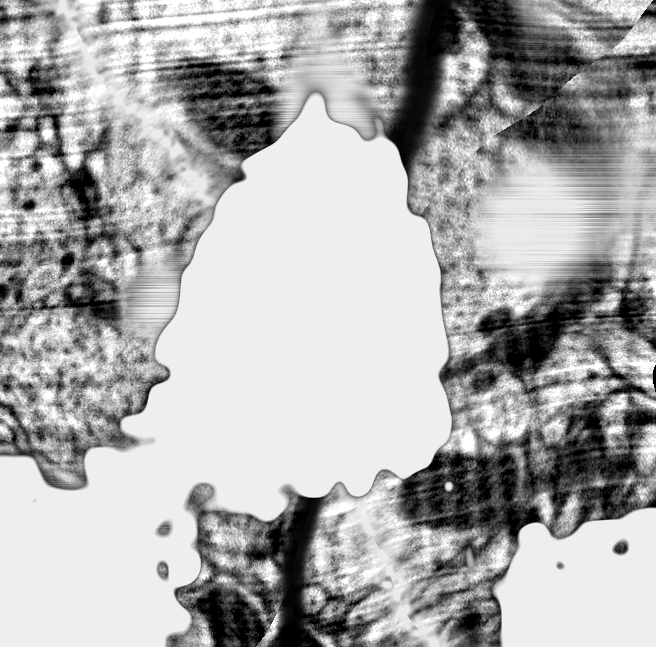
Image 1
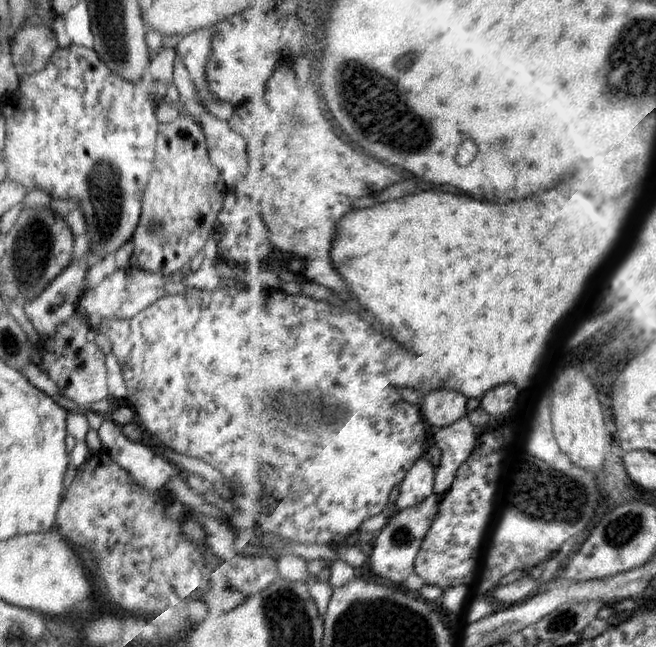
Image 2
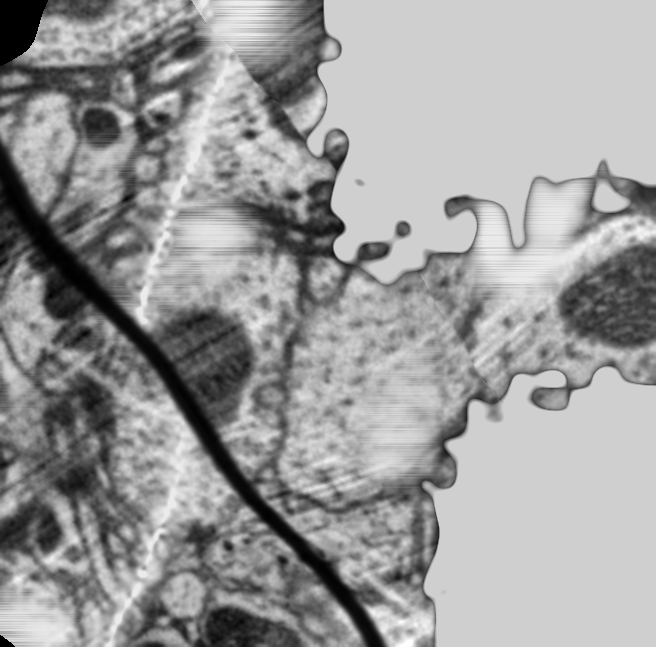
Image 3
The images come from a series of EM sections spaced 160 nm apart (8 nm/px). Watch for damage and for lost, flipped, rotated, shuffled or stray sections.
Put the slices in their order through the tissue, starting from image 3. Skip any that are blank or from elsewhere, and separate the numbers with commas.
3, 1, 2

